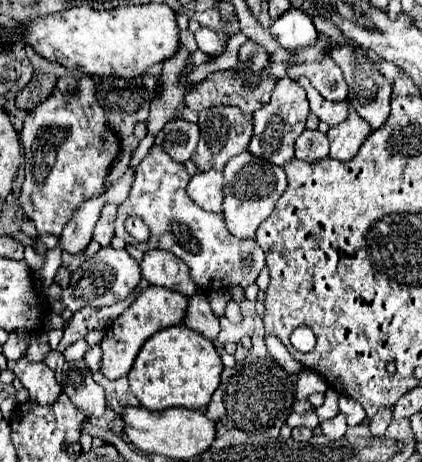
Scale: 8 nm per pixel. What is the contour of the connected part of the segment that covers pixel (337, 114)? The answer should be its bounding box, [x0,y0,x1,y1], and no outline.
[297,76,349,126]

